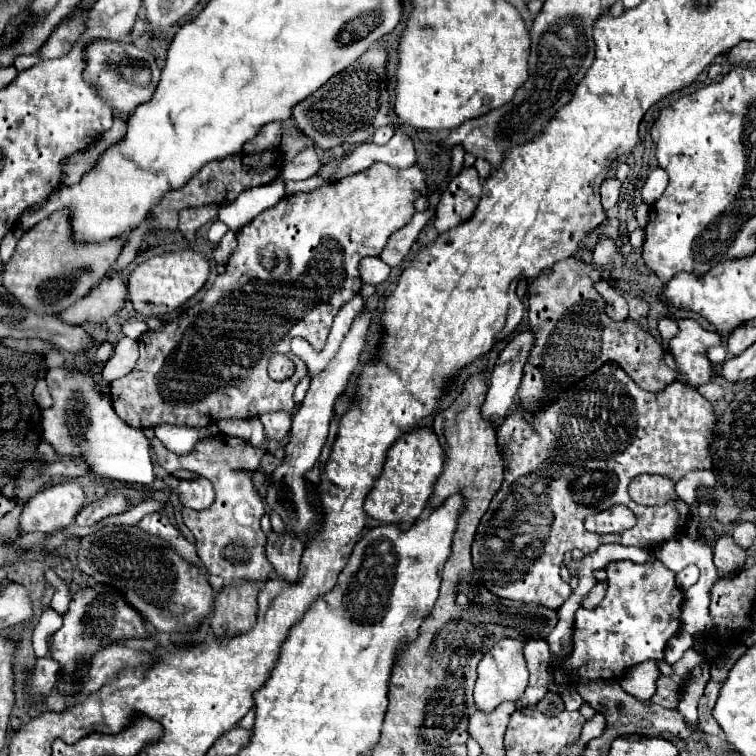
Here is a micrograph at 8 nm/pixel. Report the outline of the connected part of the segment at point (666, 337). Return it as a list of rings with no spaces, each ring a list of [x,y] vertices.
[[[661,318],[659,320],[659,336],[665,344],[677,334],[677,330],[679,330],[679,326],[677,326],[675,320],[671,320],[671,318]]]

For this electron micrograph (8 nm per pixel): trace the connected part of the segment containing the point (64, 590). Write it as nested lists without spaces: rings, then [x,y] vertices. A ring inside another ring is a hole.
[[[47,570],[47,580],[49,584],[53,586],[55,594],[53,594],[53,600],[51,600],[51,606],[63,614],[69,606],[69,600],[71,600],[71,590],[69,590],[69,582],[65,582],[63,578],[59,578],[53,570]]]

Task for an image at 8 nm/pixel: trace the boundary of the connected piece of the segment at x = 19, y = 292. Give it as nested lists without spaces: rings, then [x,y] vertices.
[[[59,210],[21,236],[15,254],[5,264],[1,282],[27,310],[35,314],[55,314],[85,296],[111,270],[121,252],[121,242],[121,238],[101,244],[73,242],[69,216],[65,210]]]

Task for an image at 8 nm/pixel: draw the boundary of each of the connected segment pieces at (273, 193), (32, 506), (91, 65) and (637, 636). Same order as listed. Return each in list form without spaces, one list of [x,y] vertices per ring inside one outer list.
[[[281,178],[259,188],[255,186],[255,188],[243,190],[233,202],[221,206],[219,220],[227,224],[229,230],[239,232],[241,226],[249,224],[263,210],[273,208],[283,196],[285,196],[285,182]]]
[[[73,481],[59,482],[49,486],[31,498],[21,514],[19,534],[43,532],[51,534],[59,528],[73,524],[75,516],[87,504],[85,492]]]
[[[99,40],[99,42],[89,42],[85,46],[83,78],[99,94],[99,98],[103,98],[103,102],[107,102],[115,112],[127,116],[133,112],[135,106],[151,98],[159,82],[159,68],[151,52],[141,50],[131,42]]]
[[[651,558],[645,564],[635,564],[629,560],[613,562],[607,568],[607,582],[609,590],[603,602],[593,610],[577,610],[575,614],[575,636],[573,636],[573,650],[571,654],[559,664],[559,670],[569,676],[571,684],[589,682],[589,680],[611,680],[624,674],[625,668],[631,668],[645,660],[661,660],[665,654],[665,646],[673,634],[681,628],[681,602],[683,592],[675,584],[675,572],[665,568],[659,560]]]

